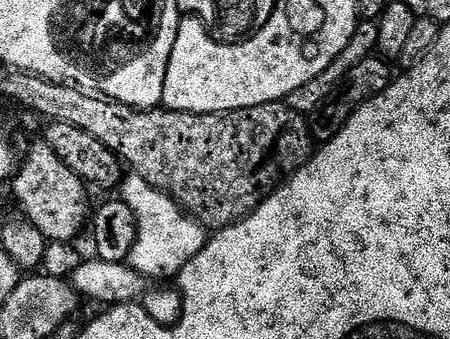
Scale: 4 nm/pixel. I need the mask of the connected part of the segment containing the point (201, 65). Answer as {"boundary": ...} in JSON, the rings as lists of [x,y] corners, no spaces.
{"boundary":[[[180,17],[165,72],[162,105],[186,114],[224,114],[230,110],[278,102],[297,92],[297,88],[309,84],[309,80],[321,76],[321,72],[325,72],[325,68],[329,68],[329,64],[341,56],[341,51],[329,50],[321,52],[323,56],[319,54],[315,60],[289,60],[285,62],[285,68],[277,68],[277,60],[271,60],[271,46],[267,44],[267,38],[269,36],[257,42],[248,38],[238,44],[228,44],[212,37],[200,18]]]}

